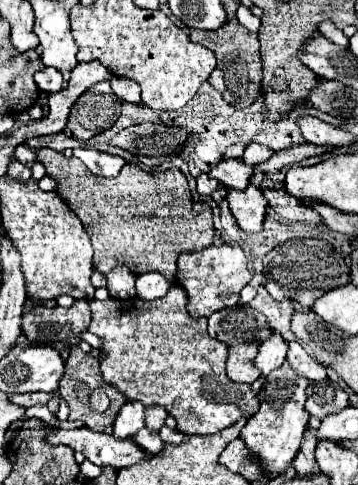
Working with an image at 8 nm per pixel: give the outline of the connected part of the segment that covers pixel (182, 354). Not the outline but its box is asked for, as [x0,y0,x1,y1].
[89,285,259,435]

